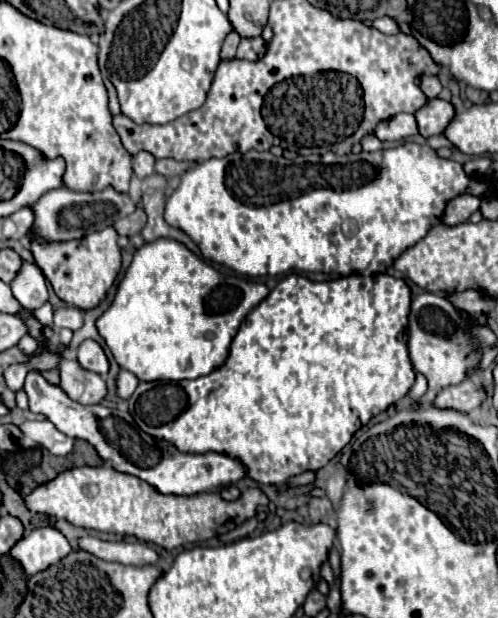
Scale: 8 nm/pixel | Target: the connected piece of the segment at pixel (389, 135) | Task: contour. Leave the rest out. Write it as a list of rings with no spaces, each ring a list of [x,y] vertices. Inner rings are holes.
[[[397,114],[381,124],[377,124],[375,128],[375,136],[381,140],[381,142],[397,142],[397,140],[403,140],[403,138],[409,138],[409,136],[415,136],[419,134],[417,130],[417,120],[413,114]]]

